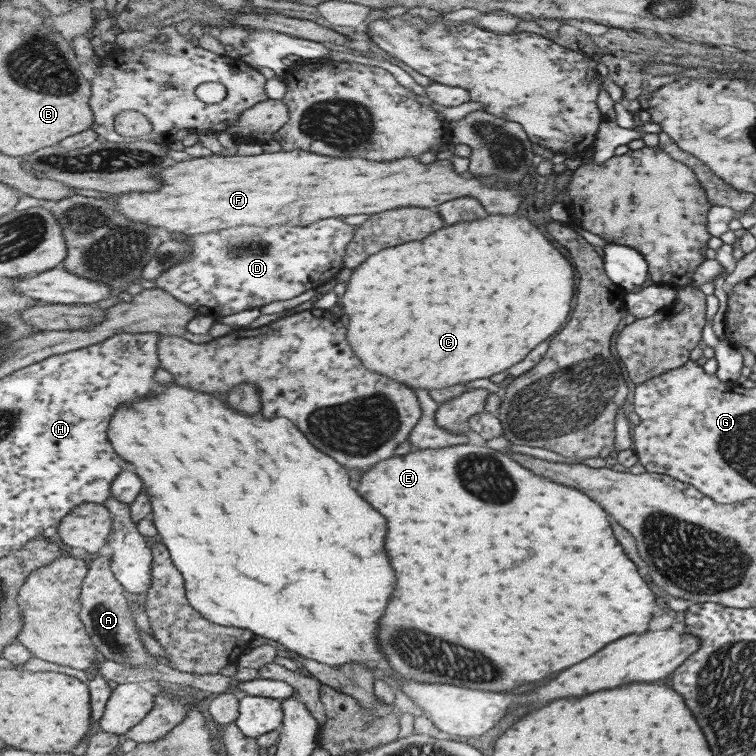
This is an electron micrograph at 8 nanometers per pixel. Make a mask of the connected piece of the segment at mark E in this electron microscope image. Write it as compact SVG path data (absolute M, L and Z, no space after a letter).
M477 443L448 446L437 450L413 449L413 452L415 454L403 455L403 458L383 460L383 464L371 468L363 476L363 484L359 488L359 492L363 492L363 498L367 498L371 504L375 504L375 508L379 508L379 512L387 516L391 528L387 536L387 552L397 572L399 588L391 598L391 604L385 612L385 620L381 620L379 638L383 654L391 661L399 675L417 682L447 682L473 690L515 690L531 682L541 682L551 674L559 674L565 668L571 668L591 658L607 644L623 636L642 635L649 631L649 622L657 606L655 594L639 574L637 564L625 554L621 542L615 538L610 516L598 501L572 486L559 484L558 481L549 480L546 476L535 476L533 469L527 468L507 452L499 452Z

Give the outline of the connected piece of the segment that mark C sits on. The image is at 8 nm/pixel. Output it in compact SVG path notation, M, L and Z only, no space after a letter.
M503 213L503 216L489 216L485 220L461 222L449 228L441 228L433 232L433 236L427 236L421 242L400 244L371 255L361 266L352 270L341 302L351 324L351 346L355 348L355 352L359 352L359 356L363 356L363 364L367 364L367 368L387 378L399 380L407 386L430 391L456 384L482 384L490 376L499 374L500 371L509 372L511 367L525 360L531 350L535 350L541 342L545 342L549 336L559 332L563 324L569 320L569 314L572 314L571 310L573 310L573 298L575 298L573 282L575 282L573 266L533 222L523 216L518 217L515 214L505 216Z

